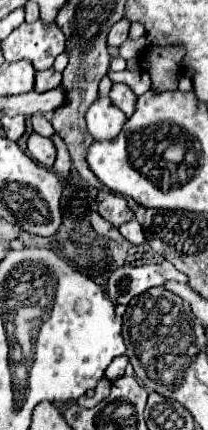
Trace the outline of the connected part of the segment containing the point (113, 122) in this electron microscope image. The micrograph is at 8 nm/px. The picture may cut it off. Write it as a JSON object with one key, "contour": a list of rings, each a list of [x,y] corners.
{"contour":[[[98,97],[86,111],[86,125],[94,141],[110,141],[126,123],[126,115],[108,97]]]}

